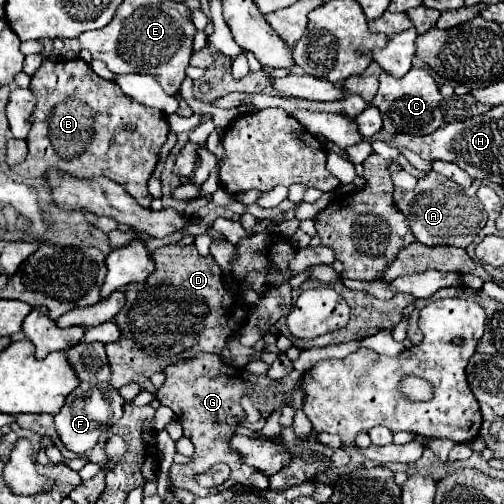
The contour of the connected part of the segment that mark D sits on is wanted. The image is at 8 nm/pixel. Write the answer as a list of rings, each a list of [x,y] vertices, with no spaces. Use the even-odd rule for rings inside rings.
[[[175,244],[163,246],[151,254],[155,262],[155,270],[147,276],[145,282],[129,284],[125,286],[125,306],[123,310],[115,316],[115,324],[121,330],[121,338],[113,344],[107,344],[107,358],[111,366],[111,386],[121,388],[125,384],[137,382],[142,391],[152,392],[157,395],[158,389],[151,384],[150,377],[153,372],[159,372],[165,368],[165,364],[175,364],[185,358],[193,358],[199,352],[209,352],[209,354],[219,354],[221,348],[225,346],[229,332],[223,330],[223,326],[229,326],[229,306],[231,306],[231,326],[235,320],[247,318],[247,306],[243,304],[237,294],[229,292],[223,282],[223,272],[217,266],[213,258],[203,258],[199,256],[195,246],[185,246],[179,248]]]

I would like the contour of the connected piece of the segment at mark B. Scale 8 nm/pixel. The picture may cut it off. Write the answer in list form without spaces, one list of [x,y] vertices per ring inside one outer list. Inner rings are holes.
[[[49,58],[43,60],[41,68],[31,78],[31,90],[37,96],[37,106],[31,116],[33,126],[27,136],[29,154],[27,158],[13,166],[11,170],[25,178],[43,178],[49,170],[59,168],[63,174],[75,176],[75,178],[95,178],[105,176],[117,184],[121,184],[141,206],[151,204],[151,194],[147,192],[147,180],[151,178],[155,164],[157,164],[157,152],[167,140],[169,124],[161,110],[145,108],[137,104],[135,100],[129,100],[123,96],[121,88],[117,88],[115,82],[107,82],[99,78],[87,62],[81,58],[75,60],[59,60],[53,62]]]

